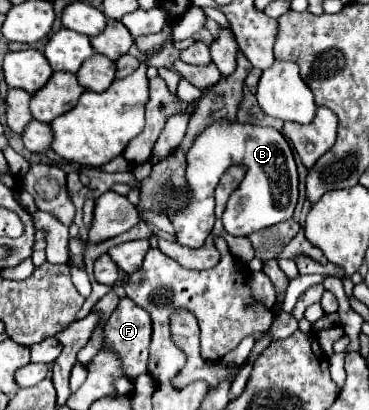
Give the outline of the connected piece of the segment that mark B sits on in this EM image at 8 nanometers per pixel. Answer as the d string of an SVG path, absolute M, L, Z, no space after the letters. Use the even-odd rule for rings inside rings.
M213 121L195 137L193 145L185 151L185 157L189 163L185 171L189 205L181 207L181 211L169 211L169 219L181 245L201 247L211 233L213 191L221 175L233 165L243 165L247 171L239 187L230 195L222 215L227 233L247 237L293 217L297 205L297 165L287 139L277 129L239 121Z

